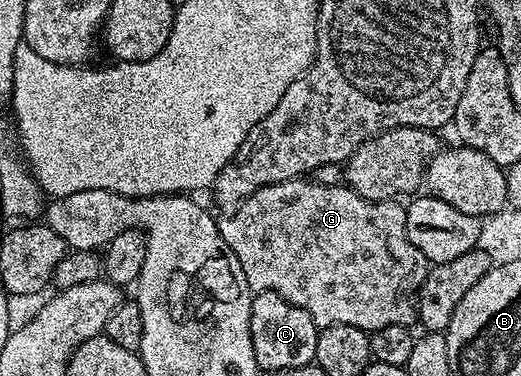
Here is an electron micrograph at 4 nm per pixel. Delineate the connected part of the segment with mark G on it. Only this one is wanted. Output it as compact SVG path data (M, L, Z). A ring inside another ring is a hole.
M300 177L257 189L257 193L253 193L228 215L231 215L228 219L220 218L218 220L219 232L221 237L225 237L225 245L229 245L229 249L233 249L237 261L241 261L241 269L245 272L245 281L249 281L249 289L253 293L272 291L285 297L285 301L305 309L305 313L309 313L309 317L313 317L313 321L321 329L340 323L341 325L353 325L357 329L370 333L377 329L385 329L385 325L394 323L407 325L416 318L415 300L419 286L423 284L427 276L429 264L425 253L421 253L421 249L417 249L417 245L413 245L413 241L409 241L409 233L405 229L407 209L402 202L366 199L346 185L330 187L314 182L310 178Z

